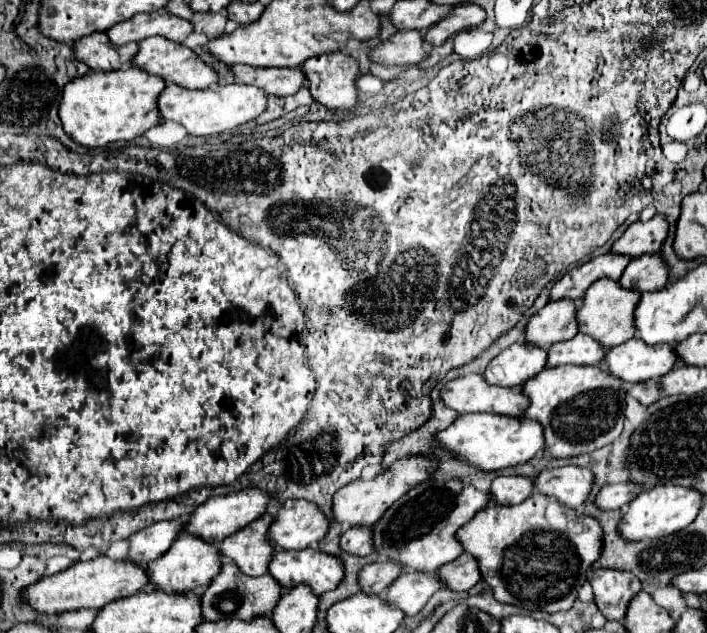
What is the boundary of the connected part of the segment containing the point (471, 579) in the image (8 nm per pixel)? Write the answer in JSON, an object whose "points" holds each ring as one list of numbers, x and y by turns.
{"points":[[464,552,462,556,458,556,454,562,444,564,442,568,438,568,436,574,444,580,446,588,456,590,456,592,458,590,470,590,482,578,478,562,468,552]]}

